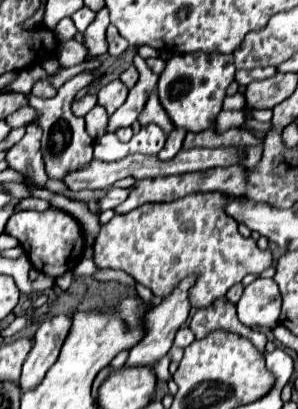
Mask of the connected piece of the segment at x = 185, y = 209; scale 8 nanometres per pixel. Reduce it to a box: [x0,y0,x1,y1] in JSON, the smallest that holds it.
[94,192,272,308]

